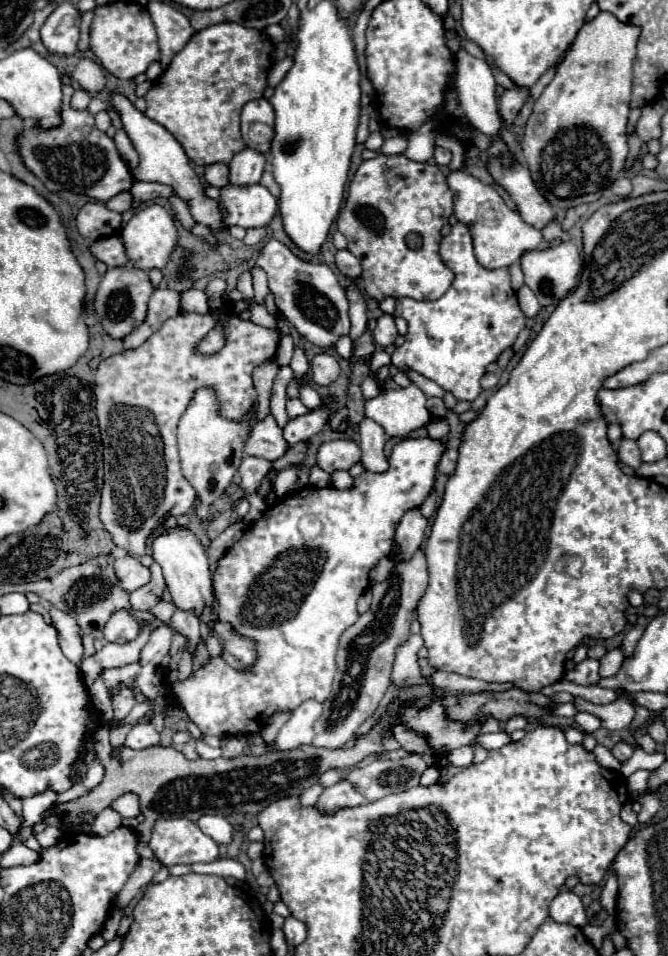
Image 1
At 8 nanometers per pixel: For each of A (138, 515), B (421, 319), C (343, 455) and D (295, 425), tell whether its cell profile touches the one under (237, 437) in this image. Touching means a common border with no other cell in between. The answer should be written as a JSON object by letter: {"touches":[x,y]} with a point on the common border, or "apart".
{"A":{"touches":[177,432]},"B":"apart","C":"apart","D":"apart"}

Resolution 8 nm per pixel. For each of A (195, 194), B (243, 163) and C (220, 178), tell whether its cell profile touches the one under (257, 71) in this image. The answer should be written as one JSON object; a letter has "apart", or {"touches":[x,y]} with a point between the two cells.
{"A":{"touches":[170,133]},"B":{"touches":[236,153]},"C":{"touches":[216,162]}}

